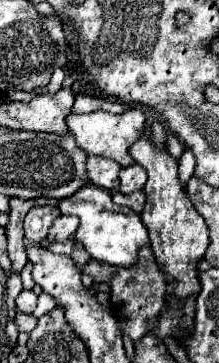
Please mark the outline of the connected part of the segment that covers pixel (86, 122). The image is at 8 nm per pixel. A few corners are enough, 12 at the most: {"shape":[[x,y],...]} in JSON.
{"shape":[[70,114],[68,130],[88,154],[128,166],[144,114]]}

